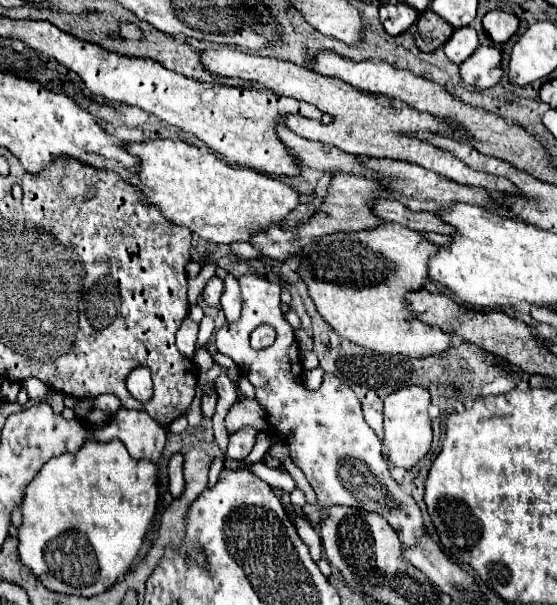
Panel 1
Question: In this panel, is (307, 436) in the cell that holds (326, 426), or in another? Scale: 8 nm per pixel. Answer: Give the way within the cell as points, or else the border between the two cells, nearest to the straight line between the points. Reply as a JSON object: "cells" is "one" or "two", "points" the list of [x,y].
{"cells":"one","points":[[317,436]]}

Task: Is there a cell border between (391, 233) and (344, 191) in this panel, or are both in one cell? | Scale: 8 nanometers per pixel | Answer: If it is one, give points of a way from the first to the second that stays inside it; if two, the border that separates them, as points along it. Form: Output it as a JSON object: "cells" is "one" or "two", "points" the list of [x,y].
{"cells":"two","points":[[312,238],[325,237],[339,232],[349,233],[356,232],[359,230],[376,229],[376,227],[380,227],[380,225],[385,225],[385,222]]}

